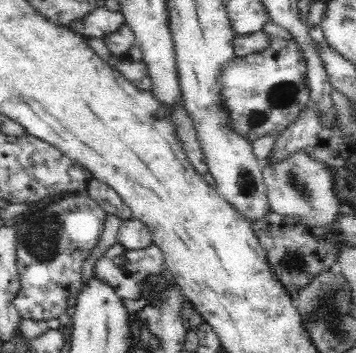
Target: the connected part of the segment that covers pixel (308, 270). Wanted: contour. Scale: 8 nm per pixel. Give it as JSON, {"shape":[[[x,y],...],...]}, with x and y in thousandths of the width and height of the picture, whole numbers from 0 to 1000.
{"shape":[[[756,592],[744,612],[728,615],[705,632],[730,694],[750,717],[750,745],[772,788],[826,847],[834,822],[868,810],[885,782],[896,782],[913,759],[944,759],[949,714],[930,688],[896,683],[879,660],[862,657],[846,632],[834,632],[812,609],[784,609]]]}

